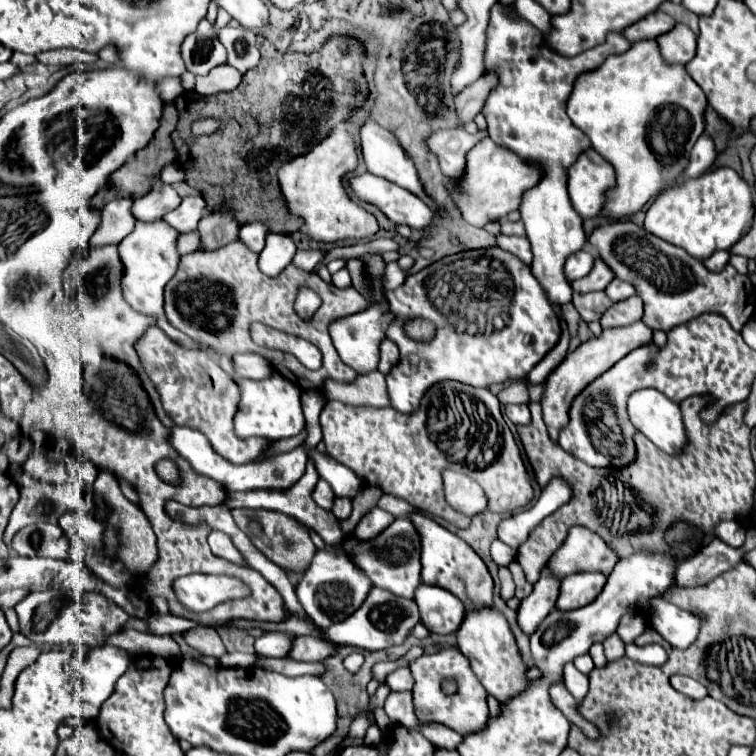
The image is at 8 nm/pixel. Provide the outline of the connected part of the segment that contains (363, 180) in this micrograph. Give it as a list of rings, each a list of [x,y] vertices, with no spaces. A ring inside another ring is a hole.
[[[368,171],[350,177],[348,183],[360,201],[378,207],[392,223],[408,225],[418,231],[430,225],[432,209],[408,189]]]

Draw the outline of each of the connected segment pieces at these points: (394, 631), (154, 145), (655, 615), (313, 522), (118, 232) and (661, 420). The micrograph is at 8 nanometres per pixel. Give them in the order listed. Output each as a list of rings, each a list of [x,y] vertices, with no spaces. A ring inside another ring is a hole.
[[[370,589],[366,601],[344,621],[334,623],[330,629],[324,629],[322,635],[330,637],[330,641],[334,641],[336,645],[354,645],[354,647],[362,647],[368,651],[378,651],[378,649],[386,649],[392,645],[402,643],[410,629],[420,621],[418,615],[418,607],[412,599],[404,599],[404,597],[396,597],[392,593],[386,593],[382,589]]]
[[[164,105],[162,109],[162,117],[160,117],[160,127],[156,129],[152,141],[140,149],[134,157],[130,157],[110,179],[114,183],[114,187],[118,189],[118,197],[140,197],[140,195],[146,195],[148,189],[152,187],[152,181],[154,177],[160,175],[160,165],[164,163],[172,163],[176,159],[176,149],[172,145],[172,139],[170,139],[170,133],[176,129],[176,121],[178,121],[178,111],[174,105]],[[164,159],[170,159],[170,161],[164,161]]]
[[[652,597],[652,601],[646,605],[646,615],[650,625],[674,647],[678,649],[686,649],[692,645],[692,641],[698,637],[700,627],[702,627],[702,615],[694,613],[694,611],[686,611],[686,609],[678,609],[676,605],[664,603],[660,597]]]
[[[310,459],[308,465],[306,465],[306,473],[302,475],[302,479],[290,487],[288,491],[280,493],[280,491],[238,491],[238,493],[228,493],[226,495],[226,505],[230,509],[236,509],[236,507],[248,507],[248,509],[270,509],[270,511],[280,511],[280,513],[286,513],[290,517],[296,517],[298,521],[306,523],[308,527],[312,529],[318,529],[318,535],[328,543],[328,545],[334,545],[338,543],[344,535],[342,531],[338,529],[338,523],[336,523],[336,517],[332,515],[332,511],[324,511],[320,505],[316,505],[310,497],[312,489],[314,489],[314,473],[316,473],[316,467],[314,467],[314,461]]]
[[[114,199],[102,209],[102,223],[90,239],[94,249],[106,245],[118,245],[130,229],[134,229],[134,217],[130,217],[130,201],[132,199]]]
[[[638,389],[638,391],[634,391],[628,399],[628,415],[630,415],[632,425],[640,433],[644,433],[658,449],[662,449],[670,455],[676,455],[686,445],[686,429],[684,429],[684,423],[682,423],[680,405],[670,401],[660,391],[656,391],[656,389]]]

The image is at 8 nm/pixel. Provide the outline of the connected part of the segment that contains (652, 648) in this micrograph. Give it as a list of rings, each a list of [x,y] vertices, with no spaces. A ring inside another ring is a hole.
[[[628,643],[625,645],[625,656],[642,665],[662,665],[668,659],[668,653],[664,651],[664,647],[656,643],[644,645],[644,647],[638,647],[636,643]]]

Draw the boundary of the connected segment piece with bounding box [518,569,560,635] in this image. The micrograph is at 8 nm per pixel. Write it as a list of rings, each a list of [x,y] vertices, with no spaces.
[[[544,569],[540,581],[534,585],[534,591],[524,597],[518,607],[518,625],[526,635],[532,635],[544,617],[554,609],[558,589],[560,583],[548,573],[548,569]]]

